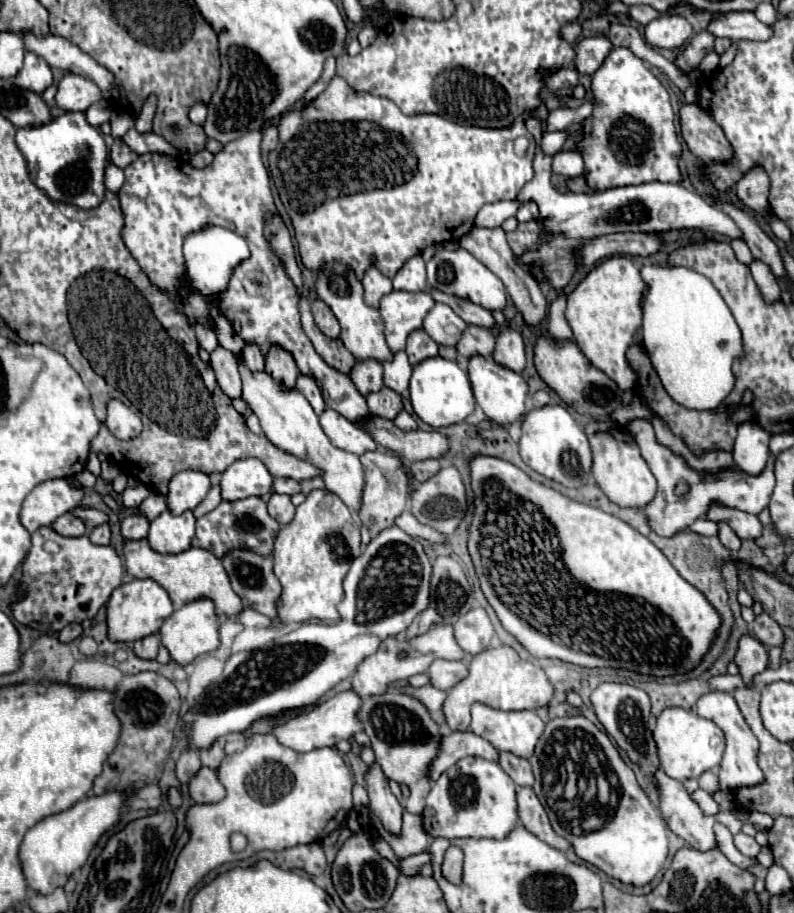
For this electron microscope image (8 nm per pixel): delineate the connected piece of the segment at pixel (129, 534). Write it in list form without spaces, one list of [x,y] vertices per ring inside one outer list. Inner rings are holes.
[[[132,514],[122,520],[122,536],[128,540],[146,538],[148,528],[150,528],[150,522],[148,522],[148,518],[144,518],[144,514]]]

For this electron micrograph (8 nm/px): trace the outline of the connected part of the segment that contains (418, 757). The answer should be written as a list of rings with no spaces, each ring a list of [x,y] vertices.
[[[380,694],[364,698],[360,720],[364,722],[364,732],[370,736],[372,750],[376,754],[376,764],[380,764],[382,772],[400,784],[410,788],[410,798],[404,802],[406,812],[422,814],[426,796],[432,788],[432,780],[428,778],[428,766],[432,758],[436,758],[440,750],[440,726],[430,716],[428,708],[410,694]]]

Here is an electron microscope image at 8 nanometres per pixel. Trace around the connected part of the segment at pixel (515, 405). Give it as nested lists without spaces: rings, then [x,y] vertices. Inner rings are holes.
[[[476,354],[468,360],[468,378],[470,378],[472,392],[474,392],[478,406],[484,410],[484,414],[490,420],[506,426],[506,424],[512,424],[512,422],[524,418],[524,414],[526,414],[524,400],[528,394],[528,384],[524,382],[524,378],[520,374],[516,374],[514,370],[508,370],[506,366],[496,364],[492,358],[484,358],[484,356]]]

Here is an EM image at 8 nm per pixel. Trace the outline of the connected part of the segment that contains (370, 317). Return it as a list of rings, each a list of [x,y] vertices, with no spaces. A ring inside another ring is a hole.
[[[324,262],[324,266],[316,272],[316,294],[332,308],[334,316],[342,326],[340,340],[356,360],[366,360],[366,358],[376,358],[378,362],[392,360],[392,352],[384,340],[382,316],[378,310],[366,306],[362,282],[348,266],[344,266],[342,262]]]

